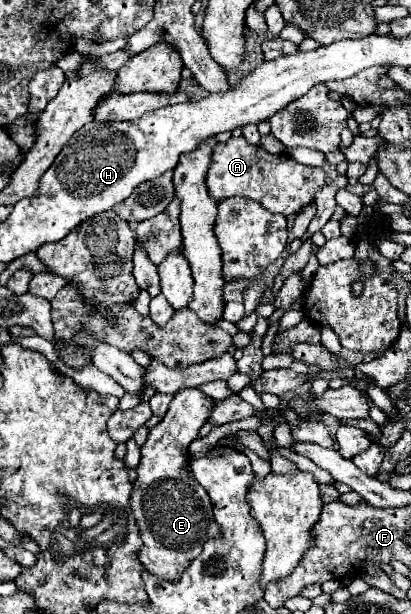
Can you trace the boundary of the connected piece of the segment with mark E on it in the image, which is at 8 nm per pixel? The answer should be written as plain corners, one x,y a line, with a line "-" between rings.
196,388
180,390
174,394
162,422
150,428
148,440
140,448
142,458
136,466
138,476
130,496
130,506
144,542
138,556
148,572
166,580
180,578
184,568
202,552
204,542
220,536
220,528
216,526
212,514
212,502
190,472
188,452
188,446
196,440
200,426
206,424
212,404
214,402

